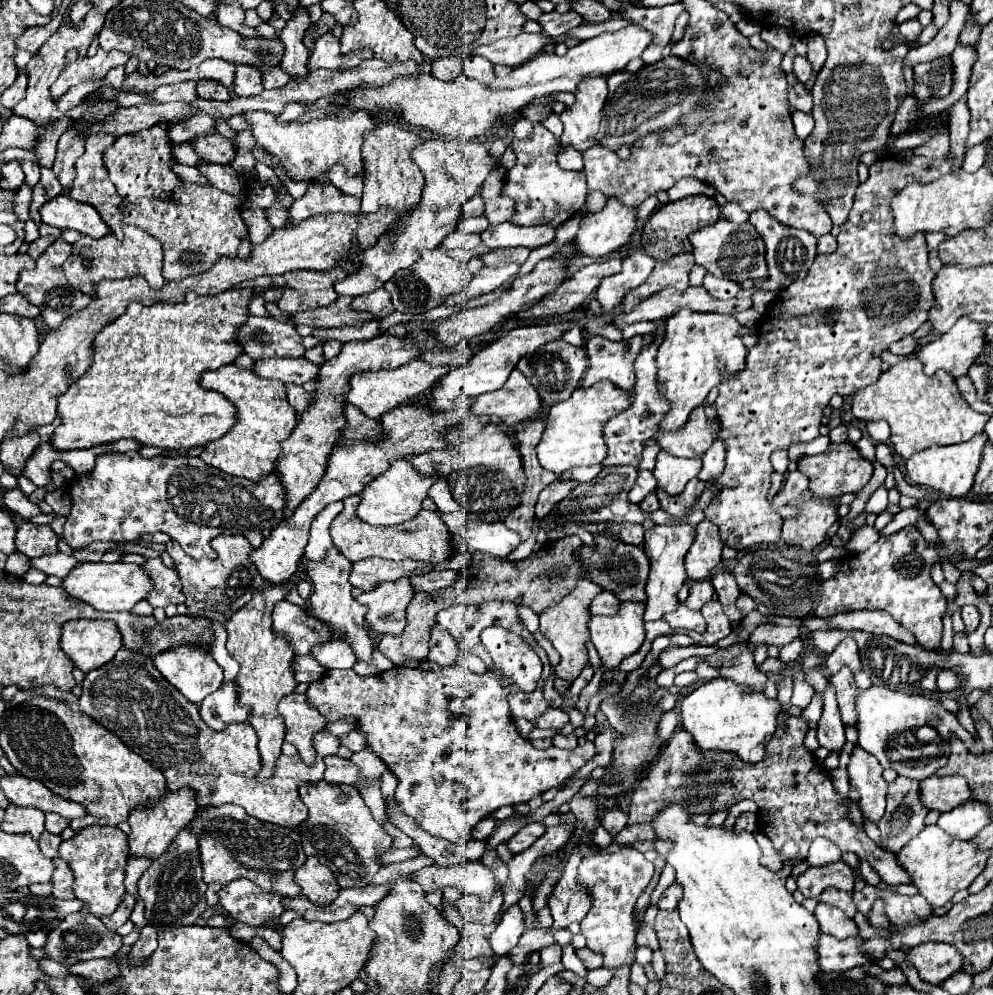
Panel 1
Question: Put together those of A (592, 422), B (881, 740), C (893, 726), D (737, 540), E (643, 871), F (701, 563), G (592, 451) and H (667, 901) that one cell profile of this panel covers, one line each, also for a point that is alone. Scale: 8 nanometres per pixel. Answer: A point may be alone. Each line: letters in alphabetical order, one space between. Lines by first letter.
A G
B C
D
E
F
H

